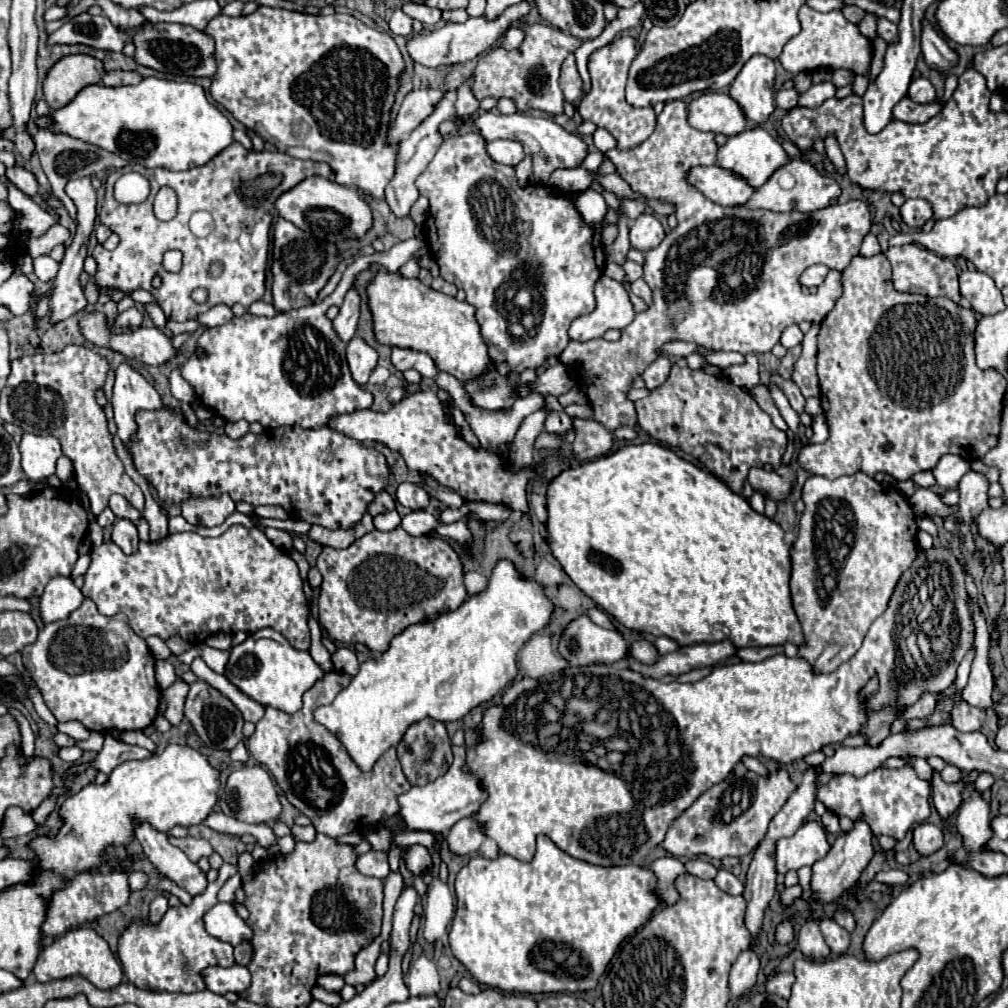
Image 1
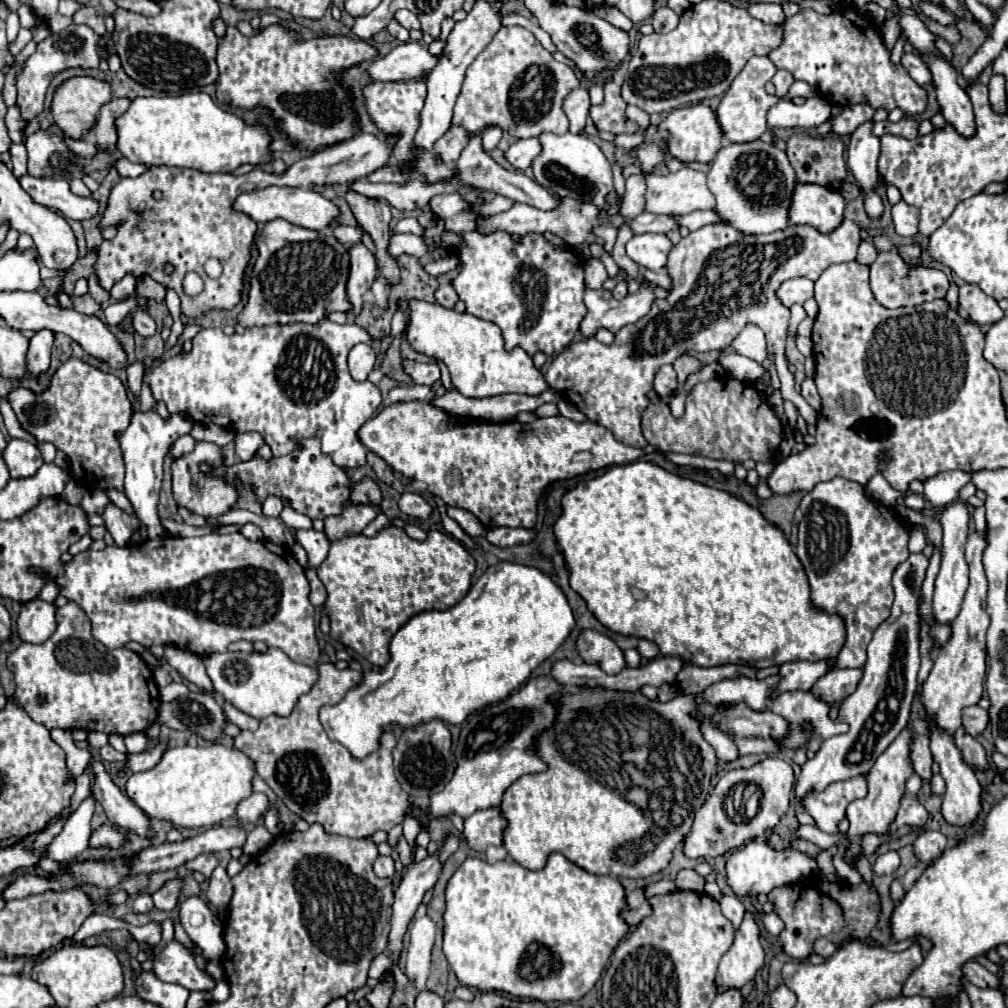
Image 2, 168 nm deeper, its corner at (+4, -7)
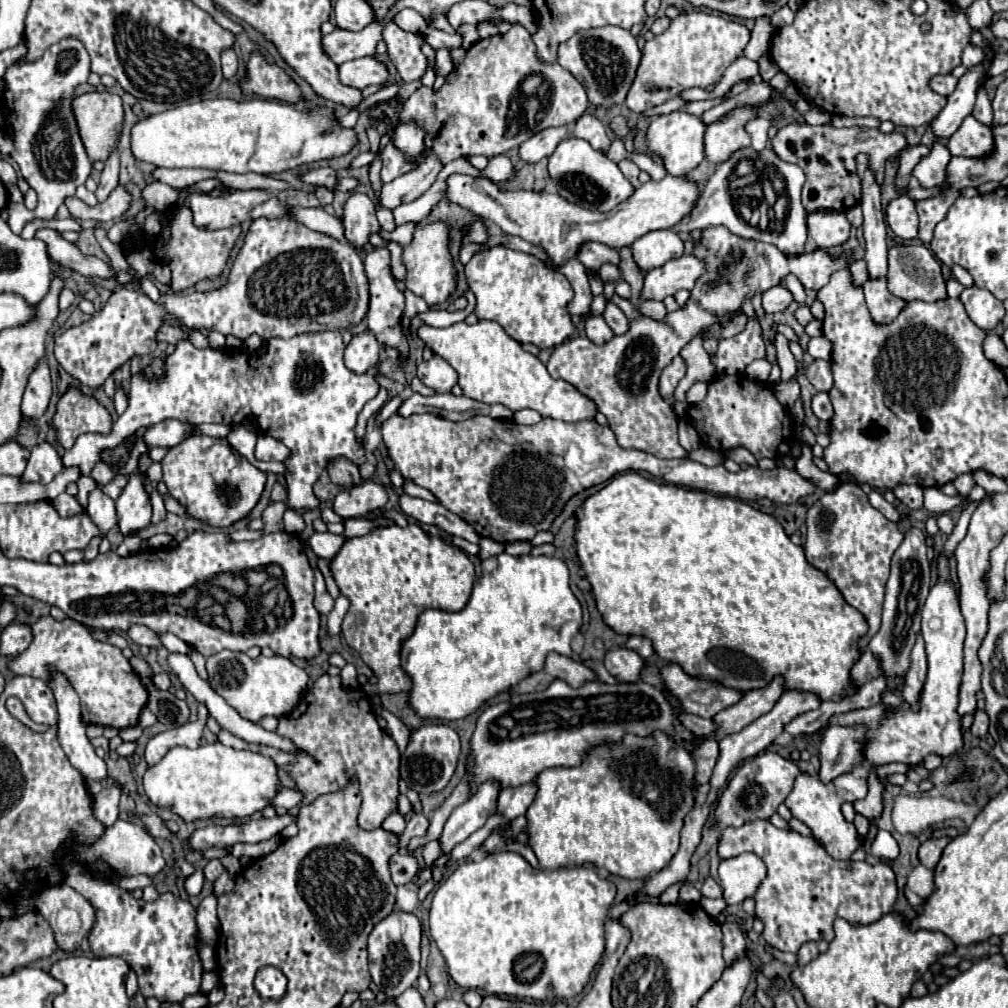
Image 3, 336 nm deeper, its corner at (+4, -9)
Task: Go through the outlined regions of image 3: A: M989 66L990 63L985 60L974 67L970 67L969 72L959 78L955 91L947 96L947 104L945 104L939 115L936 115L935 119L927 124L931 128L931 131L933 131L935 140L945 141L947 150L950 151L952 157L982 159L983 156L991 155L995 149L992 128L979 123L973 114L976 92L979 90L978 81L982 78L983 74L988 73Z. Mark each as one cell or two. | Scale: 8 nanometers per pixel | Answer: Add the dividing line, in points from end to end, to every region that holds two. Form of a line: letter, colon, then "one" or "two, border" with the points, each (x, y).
A: two, border (972, 114), (969, 114), (945, 141)

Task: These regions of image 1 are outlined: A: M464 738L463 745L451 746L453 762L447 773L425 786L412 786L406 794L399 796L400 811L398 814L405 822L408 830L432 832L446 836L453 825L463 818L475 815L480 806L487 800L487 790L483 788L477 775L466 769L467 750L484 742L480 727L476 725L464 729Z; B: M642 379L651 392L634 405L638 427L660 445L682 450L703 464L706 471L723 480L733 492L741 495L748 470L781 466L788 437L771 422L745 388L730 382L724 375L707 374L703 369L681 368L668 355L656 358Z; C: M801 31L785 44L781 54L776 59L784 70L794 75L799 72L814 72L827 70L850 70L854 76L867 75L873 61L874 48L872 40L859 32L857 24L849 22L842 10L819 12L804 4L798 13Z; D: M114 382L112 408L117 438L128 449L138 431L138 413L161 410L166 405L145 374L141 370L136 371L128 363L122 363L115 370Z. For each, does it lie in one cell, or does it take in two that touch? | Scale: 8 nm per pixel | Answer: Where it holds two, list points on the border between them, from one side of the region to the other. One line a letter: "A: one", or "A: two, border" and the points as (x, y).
A: one
B: two, border (674, 364), (670, 369), (667, 379), (651, 391)
C: one
D: one

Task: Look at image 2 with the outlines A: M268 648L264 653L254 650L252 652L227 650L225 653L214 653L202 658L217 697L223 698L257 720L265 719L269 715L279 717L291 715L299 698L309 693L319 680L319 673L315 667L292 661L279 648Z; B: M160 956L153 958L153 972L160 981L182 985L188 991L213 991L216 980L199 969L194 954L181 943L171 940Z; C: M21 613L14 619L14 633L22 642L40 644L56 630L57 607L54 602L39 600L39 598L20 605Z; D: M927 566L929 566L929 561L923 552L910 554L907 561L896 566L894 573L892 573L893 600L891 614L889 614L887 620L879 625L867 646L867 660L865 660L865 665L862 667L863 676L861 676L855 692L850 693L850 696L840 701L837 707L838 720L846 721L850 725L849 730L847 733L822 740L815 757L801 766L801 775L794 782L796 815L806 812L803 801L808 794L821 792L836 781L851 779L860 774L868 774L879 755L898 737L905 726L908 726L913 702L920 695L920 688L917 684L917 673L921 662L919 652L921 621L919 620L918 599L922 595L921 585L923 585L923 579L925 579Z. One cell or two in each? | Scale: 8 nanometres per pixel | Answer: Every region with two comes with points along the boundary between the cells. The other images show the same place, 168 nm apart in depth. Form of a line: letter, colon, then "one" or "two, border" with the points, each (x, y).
A: one
B: one
C: one
D: one

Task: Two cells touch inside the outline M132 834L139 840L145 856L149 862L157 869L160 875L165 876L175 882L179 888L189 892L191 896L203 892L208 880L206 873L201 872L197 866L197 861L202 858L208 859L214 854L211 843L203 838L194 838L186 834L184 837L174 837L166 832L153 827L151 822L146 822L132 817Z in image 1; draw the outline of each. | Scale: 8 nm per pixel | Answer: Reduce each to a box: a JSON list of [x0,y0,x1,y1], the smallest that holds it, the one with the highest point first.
[[132,817,208,896],[169,834,214,862]]

